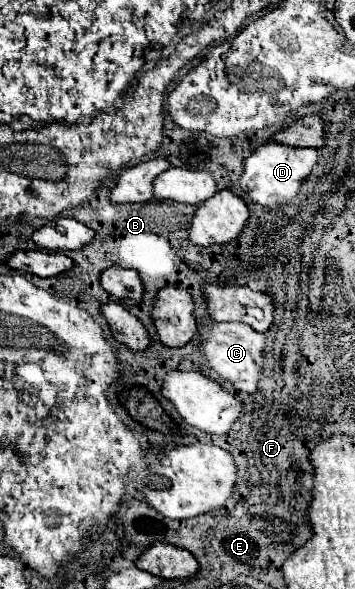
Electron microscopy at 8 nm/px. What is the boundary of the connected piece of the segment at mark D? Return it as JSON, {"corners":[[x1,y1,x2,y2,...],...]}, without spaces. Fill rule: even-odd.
{"corners":[[267,144,259,146,247,160,245,172,241,176,241,188,249,196,297,196,301,184,313,176,313,170,319,166,321,152,317,148,295,148,287,144]]}

